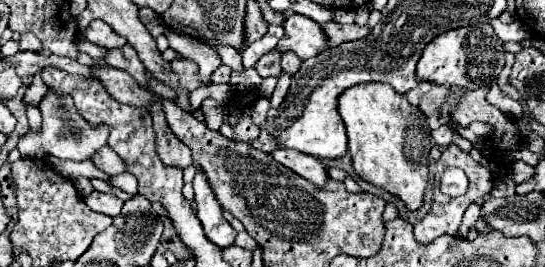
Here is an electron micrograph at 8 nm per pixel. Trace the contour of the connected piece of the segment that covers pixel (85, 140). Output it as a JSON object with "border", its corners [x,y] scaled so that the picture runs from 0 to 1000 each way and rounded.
{"border":[[[90,345],[75,390],[72,412],[79,427],[79,487],[75,494],[53,494],[46,517],[35,524],[31,554],[39,569],[42,592],[79,592],[79,569],[105,584],[112,599],[163,599],[185,547],[193,547],[196,479],[163,479],[163,464],[156,464],[156,449],[149,449],[149,434],[141,434],[141,419],[134,419],[134,404],[127,404],[127,375],[112,367],[112,360],[97,360],[97,345]]]}

